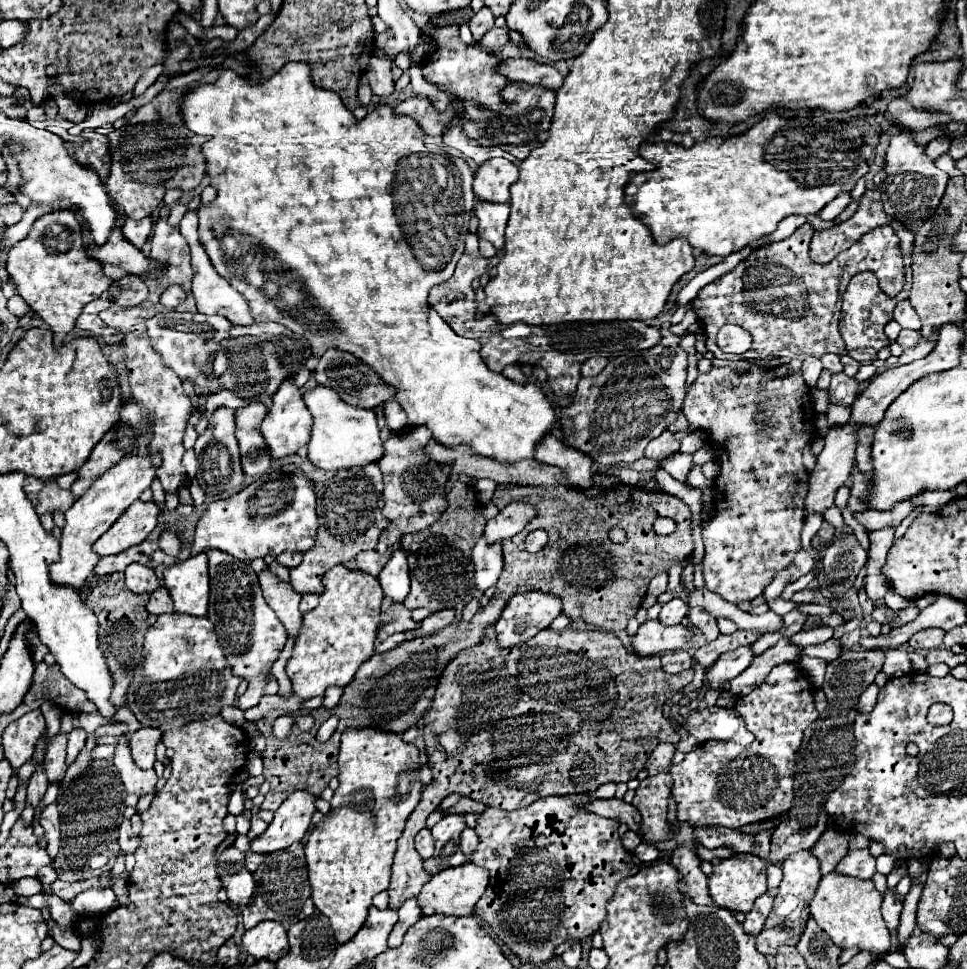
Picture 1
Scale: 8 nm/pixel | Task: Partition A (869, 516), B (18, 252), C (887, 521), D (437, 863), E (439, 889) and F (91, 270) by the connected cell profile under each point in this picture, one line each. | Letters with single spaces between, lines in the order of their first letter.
A C
B F
D
E

